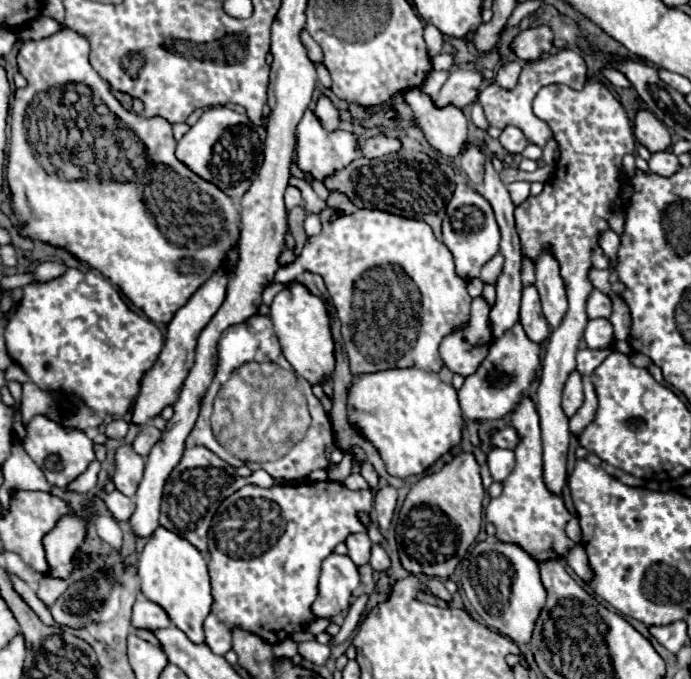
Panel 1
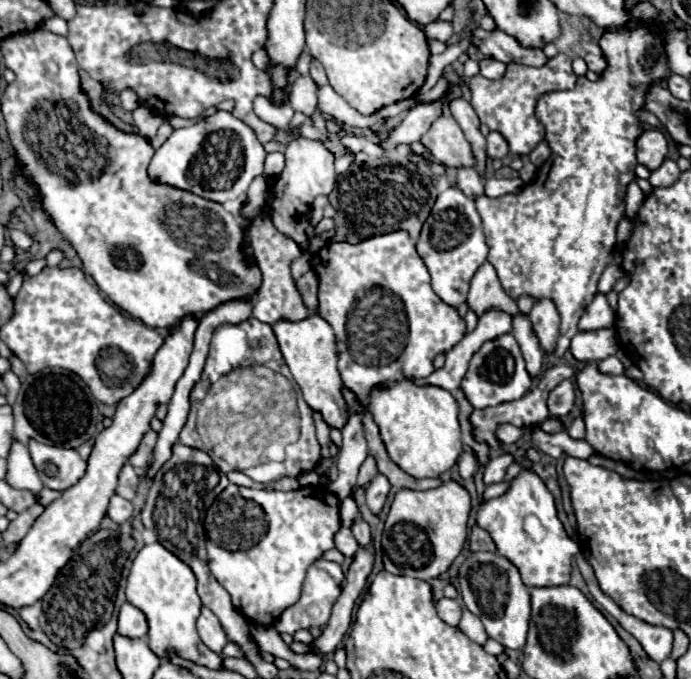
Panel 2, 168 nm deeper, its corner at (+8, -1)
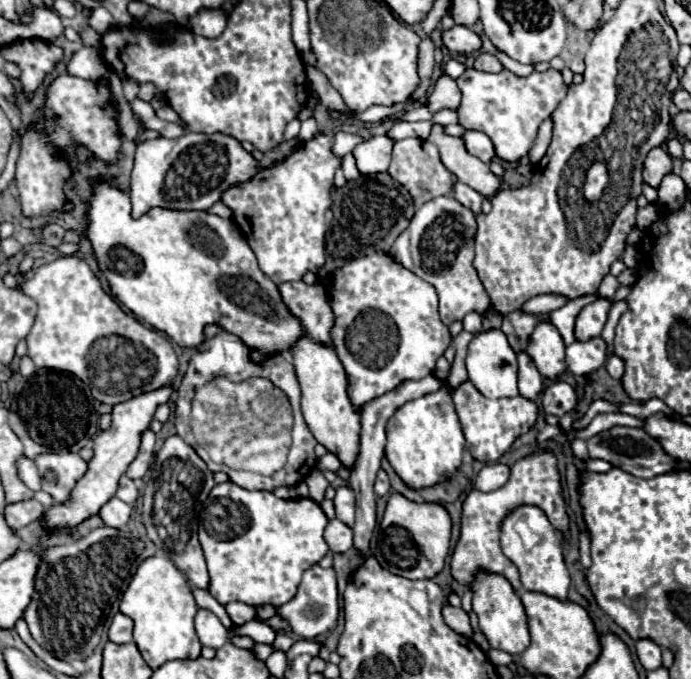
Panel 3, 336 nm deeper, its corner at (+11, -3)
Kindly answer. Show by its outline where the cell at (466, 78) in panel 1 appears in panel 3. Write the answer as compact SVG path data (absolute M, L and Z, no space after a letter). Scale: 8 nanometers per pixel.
M371 135L353 149L361 175L373 175L389 169L391 149L395 139L387 135Z

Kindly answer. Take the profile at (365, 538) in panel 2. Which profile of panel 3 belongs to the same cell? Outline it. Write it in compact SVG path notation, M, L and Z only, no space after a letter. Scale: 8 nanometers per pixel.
M349 487L337 489L335 511L337 511L337 519L341 519L347 527L353 527L353 523L355 523L355 495Z

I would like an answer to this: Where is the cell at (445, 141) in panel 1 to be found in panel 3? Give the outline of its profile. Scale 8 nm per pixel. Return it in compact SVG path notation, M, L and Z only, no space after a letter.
M433 125L427 141L437 145L441 163L459 181L467 183L469 187L473 187L475 191L479 191L485 197L491 197L497 193L501 179L489 171L487 163L481 163L481 159L477 159L475 155L469 155L469 151L465 151L461 137L447 135L443 125Z

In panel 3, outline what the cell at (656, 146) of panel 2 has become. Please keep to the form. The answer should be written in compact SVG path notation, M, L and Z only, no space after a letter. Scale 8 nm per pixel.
M655 147L649 151L643 163L643 181L651 187L659 187L661 179L671 171L671 157L663 147Z

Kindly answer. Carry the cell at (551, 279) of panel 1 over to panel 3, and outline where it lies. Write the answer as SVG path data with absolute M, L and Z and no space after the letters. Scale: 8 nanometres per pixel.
M539 321L535 325L535 329L529 337L527 353L543 377L555 379L567 369L565 343L563 343L557 327L551 325L549 321Z

